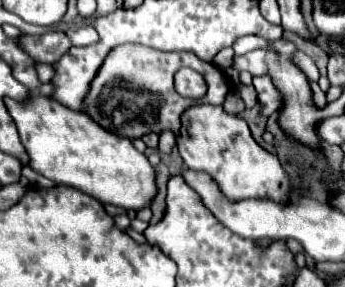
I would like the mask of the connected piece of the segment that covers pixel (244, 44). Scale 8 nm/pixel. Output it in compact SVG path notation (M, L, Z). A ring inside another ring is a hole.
M246 36L246 38L240 38L240 40L234 44L234 52L236 52L236 54L246 54L246 52L252 52L252 50L258 50L258 48L272 50L269 41L260 38L260 36Z

